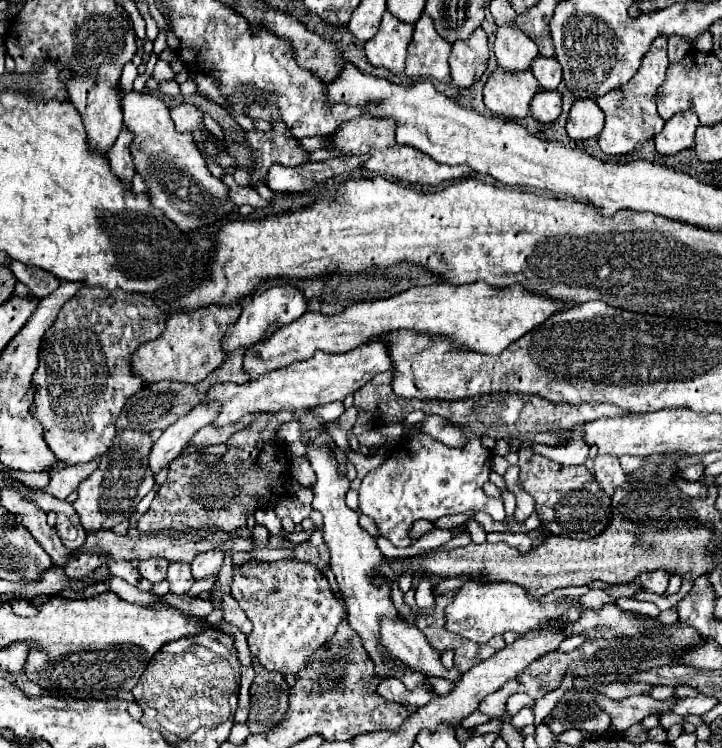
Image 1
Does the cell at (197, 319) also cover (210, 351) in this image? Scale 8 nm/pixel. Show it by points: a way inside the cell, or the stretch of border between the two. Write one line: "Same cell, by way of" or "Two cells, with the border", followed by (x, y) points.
Same cell, by way of (199, 339)

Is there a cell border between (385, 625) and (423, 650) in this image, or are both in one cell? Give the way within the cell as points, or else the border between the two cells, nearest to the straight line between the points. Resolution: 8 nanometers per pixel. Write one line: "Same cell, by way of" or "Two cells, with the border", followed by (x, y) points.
Same cell, by way of (425, 648)

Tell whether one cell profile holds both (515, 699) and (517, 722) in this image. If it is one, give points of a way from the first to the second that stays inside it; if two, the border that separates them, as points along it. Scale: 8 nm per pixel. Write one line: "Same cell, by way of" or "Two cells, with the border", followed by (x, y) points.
Two cells, with the border (510, 716), (516, 715), (522, 708), (525, 708), (526, 706), (533, 707)

